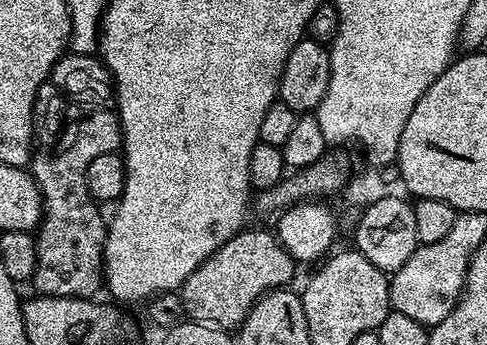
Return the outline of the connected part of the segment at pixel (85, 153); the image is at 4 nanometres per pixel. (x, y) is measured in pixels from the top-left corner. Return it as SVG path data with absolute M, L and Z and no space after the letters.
M49 83L41 85L34 100L34 142L30 155L29 172L42 192L42 220L36 230L34 250L36 263L32 278L33 292L47 297L85 297L95 296L97 289L104 285L104 266L102 252L106 246L107 218L88 191L88 183L84 179L84 171L88 171L88 163L96 159L96 155L113 153L122 144L122 126L117 112L113 108L101 105L82 105L71 101L58 88Z

